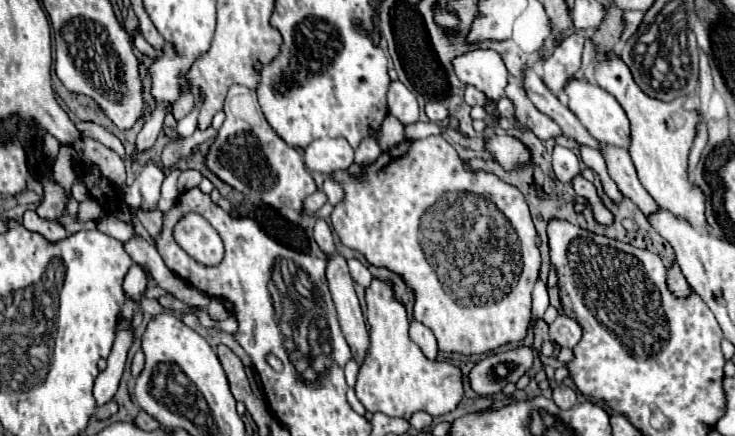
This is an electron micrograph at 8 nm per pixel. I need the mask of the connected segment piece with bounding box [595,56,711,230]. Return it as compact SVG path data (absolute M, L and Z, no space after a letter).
M609 58L607 62L595 64L595 80L601 88L617 98L631 122L631 146L629 154L637 168L639 180L645 190L653 196L653 200L669 210L673 216L687 220L691 226L701 226L703 230L711 230L705 220L705 194L703 190L689 180L687 162L689 150L695 138L695 126L699 116L695 112L687 112L681 108L681 100L675 98L671 102L663 102L647 96L633 80L631 70L625 66L621 58Z

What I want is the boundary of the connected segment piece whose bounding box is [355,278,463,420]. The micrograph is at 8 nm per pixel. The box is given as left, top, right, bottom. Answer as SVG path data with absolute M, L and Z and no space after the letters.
M373 278L365 290L367 298L367 322L371 346L369 354L359 368L357 398L371 412L383 412L409 420L415 412L425 410L431 416L451 412L463 398L461 370L447 362L429 360L419 346L409 338L409 318L405 306L395 298L393 284L389 280Z

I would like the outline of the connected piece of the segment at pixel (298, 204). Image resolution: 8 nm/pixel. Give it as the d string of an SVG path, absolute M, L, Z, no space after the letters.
M231 86L225 98L225 122L219 128L207 166L235 190L243 192L247 198L261 200L273 208L295 208L305 210L305 198L317 192L317 184L303 164L301 154L289 146L265 120L261 106L257 102L257 92L247 86Z

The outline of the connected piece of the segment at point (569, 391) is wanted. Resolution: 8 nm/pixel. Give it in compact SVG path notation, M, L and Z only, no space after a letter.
M559 384L553 388L553 400L559 408L571 408L577 404L577 394L573 388L565 386L565 384Z

